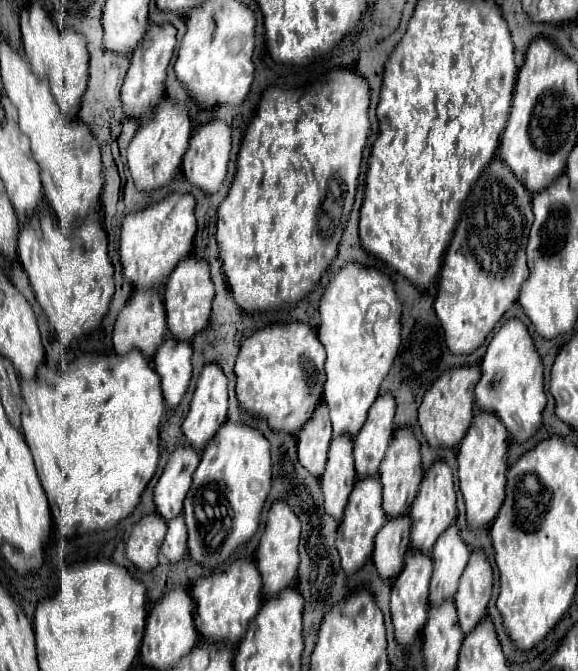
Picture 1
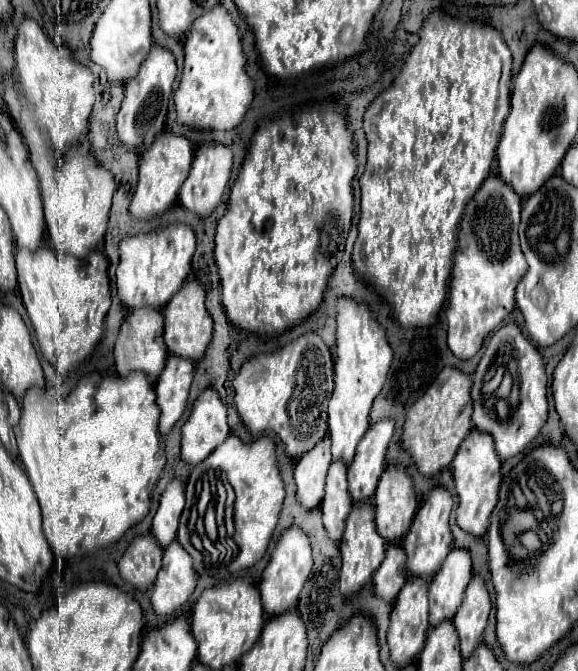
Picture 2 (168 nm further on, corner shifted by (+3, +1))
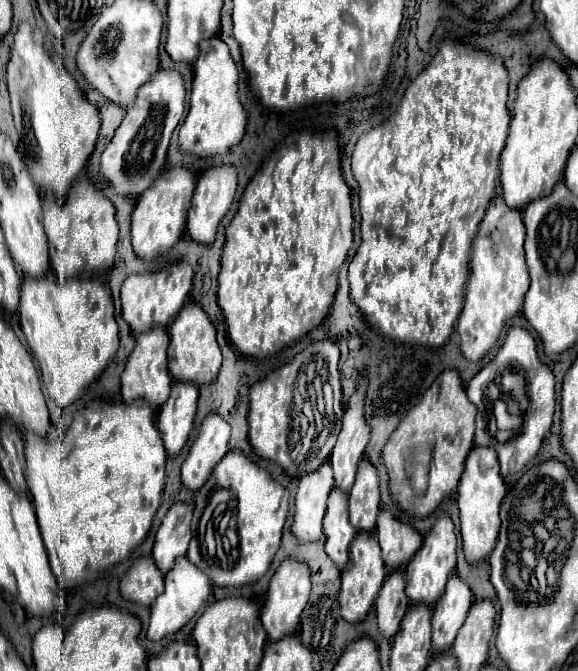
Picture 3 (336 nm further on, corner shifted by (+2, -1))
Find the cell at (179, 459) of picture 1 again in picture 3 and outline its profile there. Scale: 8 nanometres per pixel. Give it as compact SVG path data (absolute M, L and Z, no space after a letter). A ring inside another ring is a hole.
M176 503L166 513L152 551L152 559L162 573L168 573L178 557L184 557L192 539L192 507Z

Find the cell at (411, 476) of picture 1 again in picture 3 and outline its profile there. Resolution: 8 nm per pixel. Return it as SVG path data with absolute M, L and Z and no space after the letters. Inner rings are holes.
M382 509L378 515L378 529L376 537L382 549L384 565L390 573L400 571L412 561L412 555L422 547L422 535L412 529L410 525L402 525L398 519L392 517L388 509Z

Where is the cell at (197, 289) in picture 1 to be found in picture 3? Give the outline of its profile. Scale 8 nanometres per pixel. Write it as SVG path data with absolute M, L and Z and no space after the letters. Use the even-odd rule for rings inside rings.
M188 303L180 311L180 315L172 321L172 325L168 327L168 335L170 335L170 345L168 345L170 375L174 379L196 383L196 385L214 383L220 373L222 355L220 355L220 347L216 343L216 327L210 321L208 313L204 313L204 309L198 303Z

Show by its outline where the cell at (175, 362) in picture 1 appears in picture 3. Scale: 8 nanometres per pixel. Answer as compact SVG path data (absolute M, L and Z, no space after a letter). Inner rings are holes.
M174 381L168 401L158 411L158 429L170 457L178 457L188 443L190 431L194 427L196 399L198 387L194 383Z

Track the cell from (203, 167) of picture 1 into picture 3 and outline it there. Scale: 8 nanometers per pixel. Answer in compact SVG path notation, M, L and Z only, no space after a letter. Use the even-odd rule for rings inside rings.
M214 167L198 179L198 185L196 185L196 191L192 197L192 205L188 211L188 229L186 229L192 241L196 241L200 245L214 243L218 225L224 219L224 215L228 213L228 209L234 201L234 195L236 195L236 169L234 167Z

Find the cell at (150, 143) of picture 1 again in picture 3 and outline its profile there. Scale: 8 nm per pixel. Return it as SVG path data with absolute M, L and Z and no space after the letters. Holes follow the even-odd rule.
M184 167L166 169L154 183L140 195L134 213L132 213L132 245L136 255L142 261L154 261L166 255L184 235L186 231L186 217L188 217L188 203L192 201L196 187L196 177Z

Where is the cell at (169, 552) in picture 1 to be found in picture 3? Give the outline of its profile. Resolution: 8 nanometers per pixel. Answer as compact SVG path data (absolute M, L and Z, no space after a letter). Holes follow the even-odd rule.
M186 557L178 559L176 567L170 573L166 573L166 589L164 589L164 593L152 605L150 627L148 627L146 637L150 641L160 641L160 639L164 639L168 635L178 633L202 609L202 605L208 601L210 591L212 591L212 581L198 567L194 567Z

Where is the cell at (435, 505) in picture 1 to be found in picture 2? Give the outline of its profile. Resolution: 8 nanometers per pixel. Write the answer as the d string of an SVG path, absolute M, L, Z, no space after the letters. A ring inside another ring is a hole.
M435 485L425 501L421 503L415 521L411 523L411 529L407 531L407 537L403 537L403 549L407 553L407 571L415 577L425 577L431 579L437 571L443 559L447 557L449 549L453 547L453 535L449 529L449 515L451 515L453 499L451 493L443 485Z

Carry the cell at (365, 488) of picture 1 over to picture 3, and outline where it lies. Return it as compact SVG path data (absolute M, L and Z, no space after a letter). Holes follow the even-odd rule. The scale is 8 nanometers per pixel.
M358 533L350 545L350 561L342 569L342 589L338 595L338 605L340 605L340 615L348 623L358 623L364 621L372 603L378 597L378 591L382 587L382 581L386 579L388 571L384 569L382 557L380 557L380 547L376 543L374 533Z

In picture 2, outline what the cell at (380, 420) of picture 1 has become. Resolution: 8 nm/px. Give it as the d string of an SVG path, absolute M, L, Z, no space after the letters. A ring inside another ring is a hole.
M377 421L357 445L355 459L349 465L349 493L353 501L369 499L375 493L385 469L385 453L393 435L393 421Z

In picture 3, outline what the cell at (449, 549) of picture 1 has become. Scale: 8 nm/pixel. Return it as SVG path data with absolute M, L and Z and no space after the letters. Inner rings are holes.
M452 575L448 579L446 591L436 603L432 613L432 649L450 649L470 607L472 607L472 591L458 577Z

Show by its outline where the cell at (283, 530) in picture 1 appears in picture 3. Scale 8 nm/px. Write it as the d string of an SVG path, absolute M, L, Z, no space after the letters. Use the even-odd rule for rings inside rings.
M294 559L282 561L282 565L276 569L276 573L270 581L268 599L266 599L266 603L262 607L262 615L260 615L264 629L268 633L268 641L280 641L298 631L300 615L310 599L310 575L308 573L310 573L308 567L304 567L304 563L298 563Z

